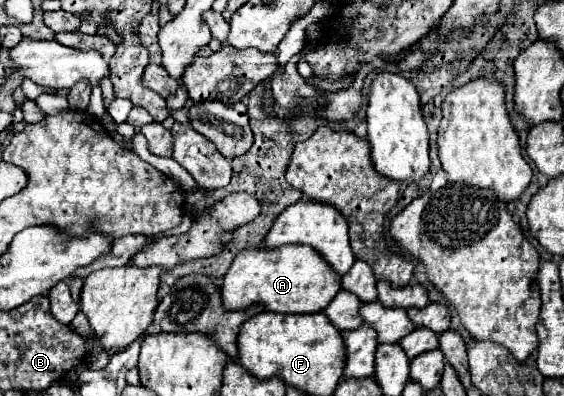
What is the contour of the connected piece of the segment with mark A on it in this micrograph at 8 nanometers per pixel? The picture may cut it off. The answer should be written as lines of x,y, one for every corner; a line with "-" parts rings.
284,245
282,249
242,251
222,279
222,305
230,311
242,311
250,305
264,305
274,313
318,313
340,291
340,281
330,277
330,269
306,245

